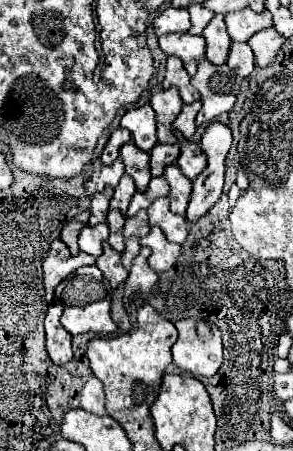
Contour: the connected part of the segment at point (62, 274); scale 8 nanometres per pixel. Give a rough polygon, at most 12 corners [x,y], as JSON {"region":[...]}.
{"region":[[56,239],[44,261],[46,301],[54,289],[82,265],[94,265],[88,253],[70,255]]}

